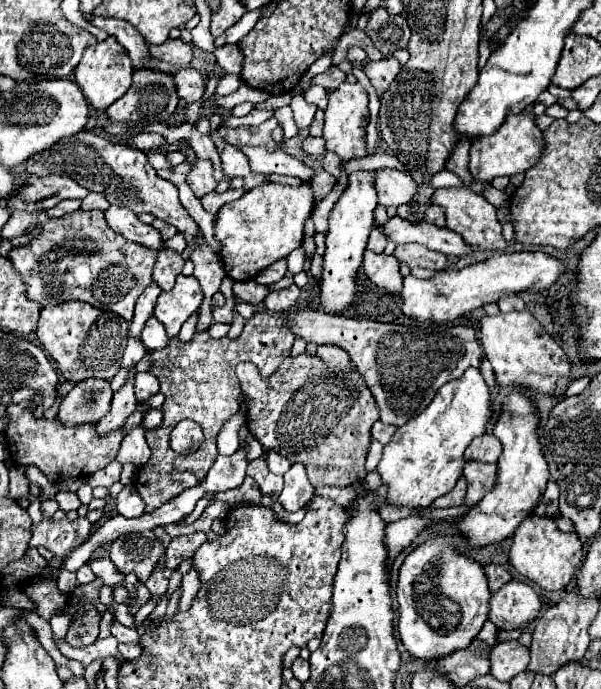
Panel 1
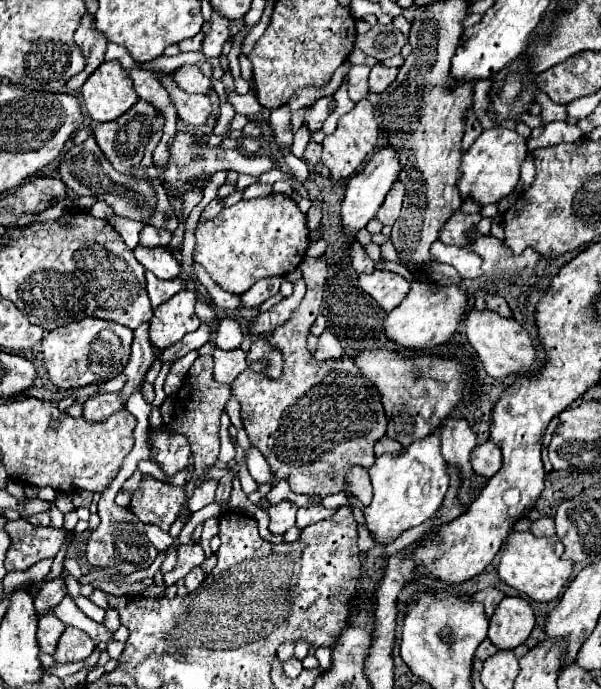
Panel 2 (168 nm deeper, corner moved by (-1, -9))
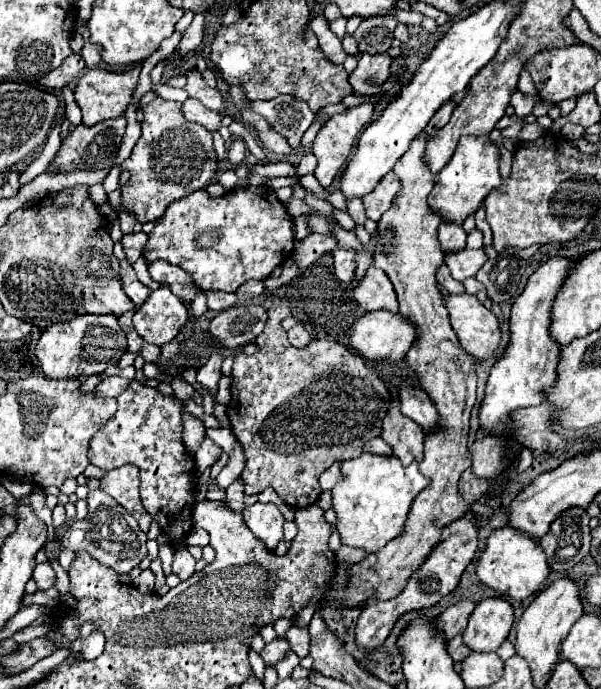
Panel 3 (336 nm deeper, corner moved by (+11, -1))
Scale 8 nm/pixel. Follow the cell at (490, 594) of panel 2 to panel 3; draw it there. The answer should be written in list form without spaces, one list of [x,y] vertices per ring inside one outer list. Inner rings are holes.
[[[462,599],[460,603],[448,607],[436,621],[436,631],[440,631],[444,635],[444,639],[454,639],[456,635],[460,635],[464,631],[464,627],[468,625],[468,617],[474,611],[474,601],[470,599]]]

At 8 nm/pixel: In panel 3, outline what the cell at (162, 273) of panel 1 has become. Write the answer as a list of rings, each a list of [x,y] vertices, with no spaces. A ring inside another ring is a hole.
[[[120,261],[120,281],[122,281],[124,293],[132,299],[132,303],[138,309],[148,299],[150,289],[138,281],[138,277],[134,273],[134,267],[130,263],[126,263],[126,261]]]

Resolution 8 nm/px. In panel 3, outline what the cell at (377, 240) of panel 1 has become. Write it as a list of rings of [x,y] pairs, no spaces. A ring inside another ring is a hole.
[[[334,249],[334,273],[342,283],[350,283],[356,263],[354,263],[354,251],[346,251],[346,249]]]

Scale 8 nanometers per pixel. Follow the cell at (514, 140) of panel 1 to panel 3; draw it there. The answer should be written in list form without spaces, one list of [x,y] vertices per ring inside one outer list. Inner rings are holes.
[[[462,137],[450,163],[438,173],[438,181],[428,195],[428,205],[434,213],[438,213],[448,223],[464,223],[470,213],[476,213],[482,207],[482,201],[486,195],[502,183],[502,177],[498,173],[500,163],[500,151],[494,143],[490,143],[488,137]]]

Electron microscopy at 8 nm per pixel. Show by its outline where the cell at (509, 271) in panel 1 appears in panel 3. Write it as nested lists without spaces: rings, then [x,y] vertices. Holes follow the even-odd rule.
[[[372,311],[372,313],[366,313],[364,317],[360,317],[358,321],[354,321],[348,343],[360,357],[364,357],[368,361],[398,363],[406,357],[414,337],[416,337],[416,329],[412,327],[412,323],[404,321],[400,317],[400,313],[390,315],[388,311]]]

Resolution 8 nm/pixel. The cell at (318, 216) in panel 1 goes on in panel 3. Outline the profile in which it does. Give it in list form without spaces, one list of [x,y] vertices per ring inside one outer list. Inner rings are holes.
[[[282,303],[268,309],[268,323],[254,339],[258,353],[234,357],[232,367],[232,399],[228,403],[230,427],[244,447],[246,467],[242,471],[244,493],[258,495],[266,487],[272,487],[276,495],[292,509],[304,509],[318,501],[322,489],[318,477],[336,461],[348,461],[360,457],[366,441],[382,433],[382,419],[390,409],[392,395],[386,383],[366,367],[362,357],[348,351],[348,347],[336,341],[320,341],[302,349],[288,343],[286,331],[280,327],[282,319],[290,315],[290,309]]]

